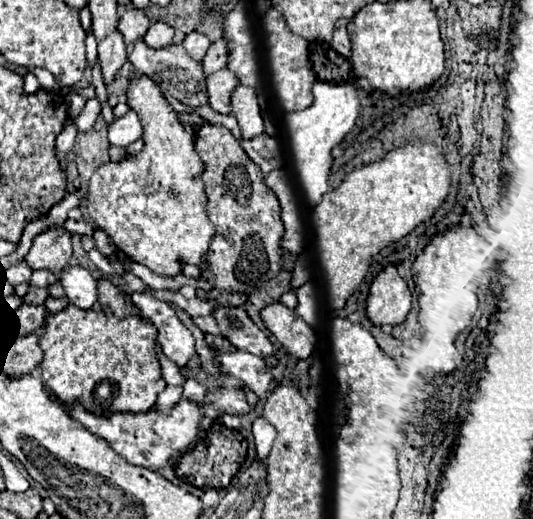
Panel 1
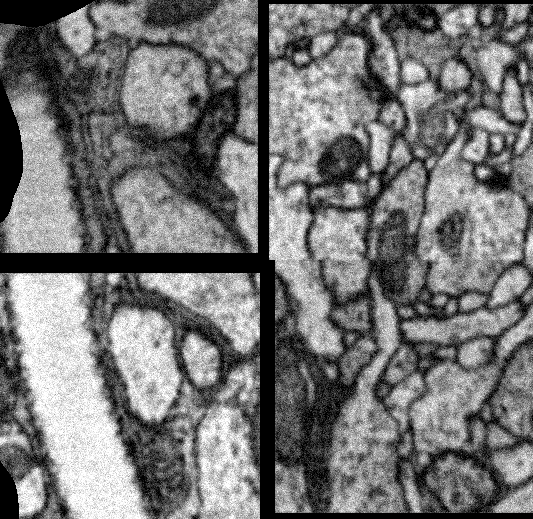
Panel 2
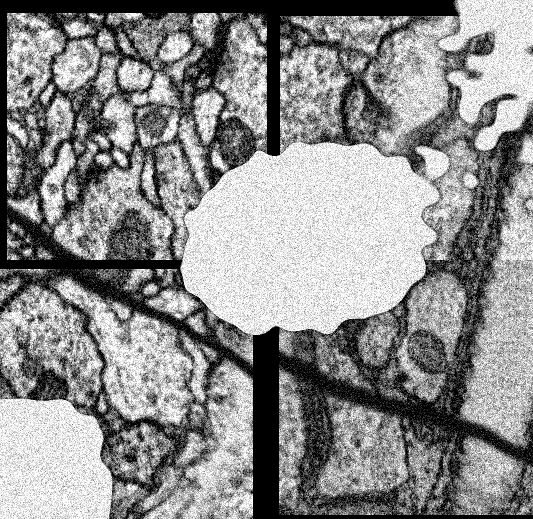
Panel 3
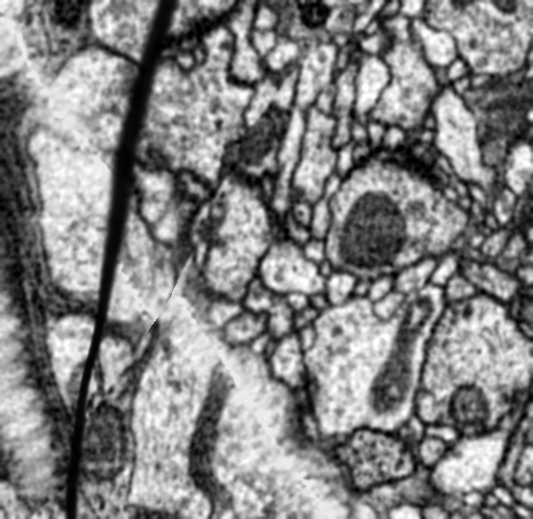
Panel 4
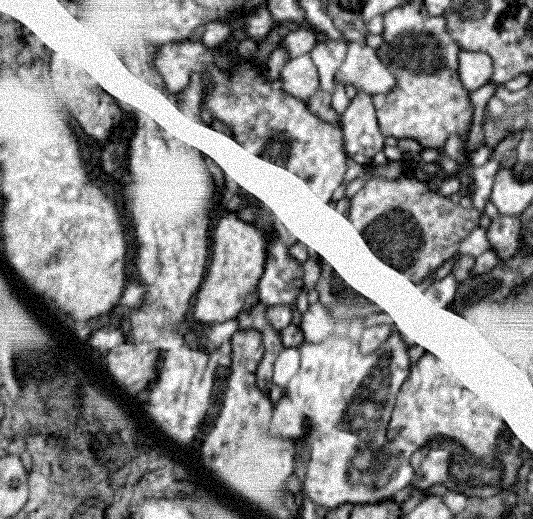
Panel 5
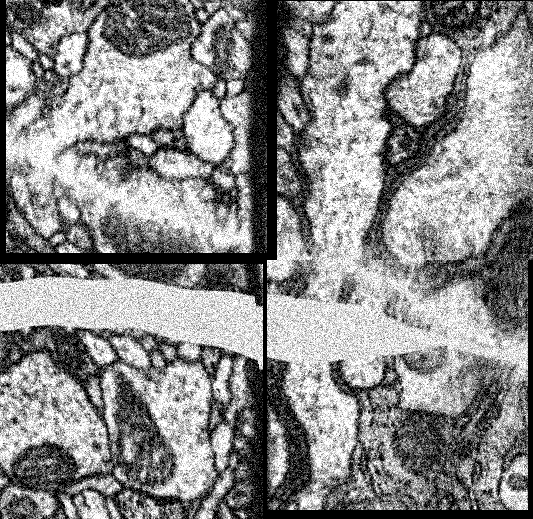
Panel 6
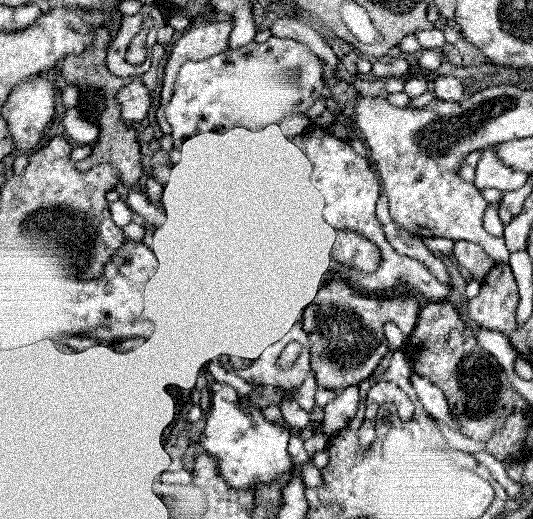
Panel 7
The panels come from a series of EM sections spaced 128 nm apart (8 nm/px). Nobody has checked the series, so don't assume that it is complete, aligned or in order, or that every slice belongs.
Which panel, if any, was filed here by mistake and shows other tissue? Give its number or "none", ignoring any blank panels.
7

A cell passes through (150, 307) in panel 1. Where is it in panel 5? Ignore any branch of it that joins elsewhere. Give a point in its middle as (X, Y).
(372, 338)

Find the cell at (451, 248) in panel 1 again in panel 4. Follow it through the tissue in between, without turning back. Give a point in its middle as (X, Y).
(78, 350)

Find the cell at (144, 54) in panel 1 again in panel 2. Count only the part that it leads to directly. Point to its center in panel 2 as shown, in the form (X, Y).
(430, 124)

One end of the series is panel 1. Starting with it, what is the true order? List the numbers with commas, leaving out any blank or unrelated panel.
1, 2, 3, 4, 5, 6

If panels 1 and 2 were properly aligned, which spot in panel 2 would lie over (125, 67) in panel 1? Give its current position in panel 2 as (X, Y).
(495, 90)

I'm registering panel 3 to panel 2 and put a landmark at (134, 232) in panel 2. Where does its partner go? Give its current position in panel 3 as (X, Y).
(437, 222)

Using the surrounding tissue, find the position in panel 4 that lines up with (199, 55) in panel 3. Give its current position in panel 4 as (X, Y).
(278, 59)

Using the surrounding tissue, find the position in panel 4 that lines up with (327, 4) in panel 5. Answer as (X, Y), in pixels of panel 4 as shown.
(282, 25)

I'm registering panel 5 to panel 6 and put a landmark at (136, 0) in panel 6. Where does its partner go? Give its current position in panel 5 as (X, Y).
(420, 29)

